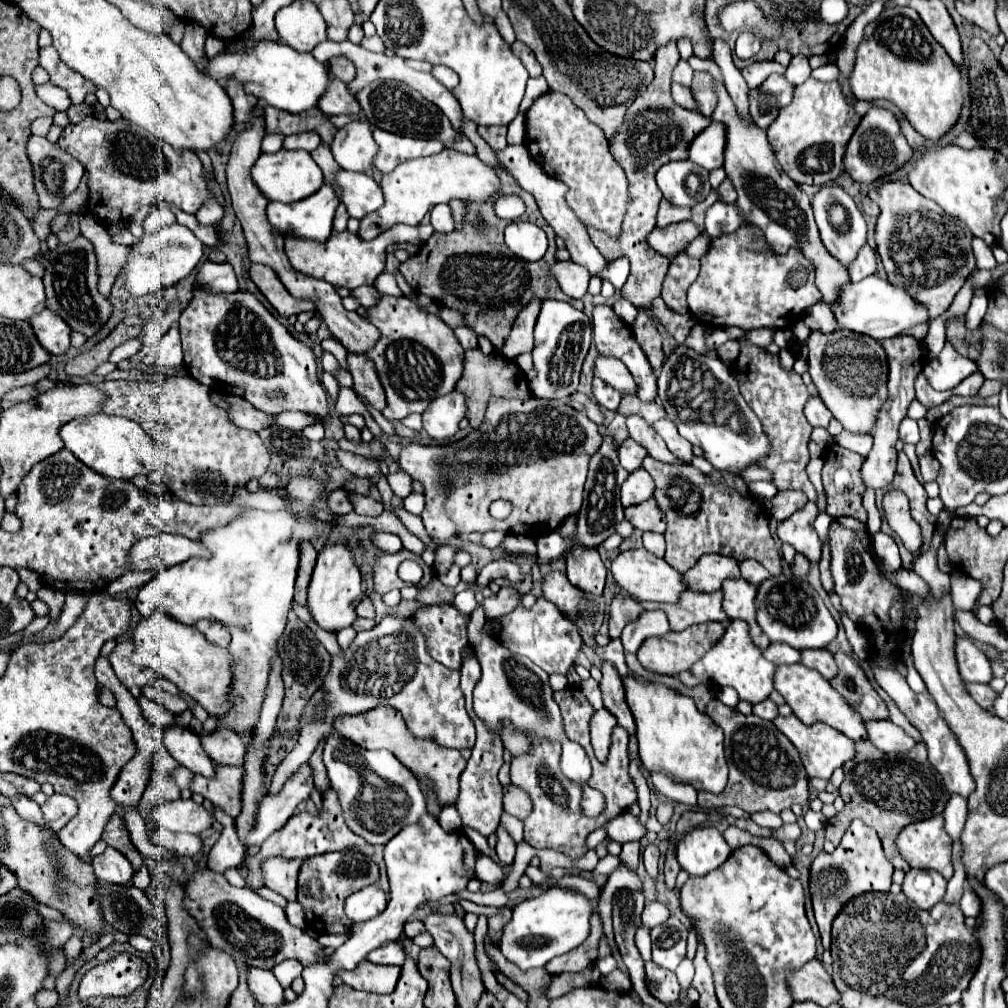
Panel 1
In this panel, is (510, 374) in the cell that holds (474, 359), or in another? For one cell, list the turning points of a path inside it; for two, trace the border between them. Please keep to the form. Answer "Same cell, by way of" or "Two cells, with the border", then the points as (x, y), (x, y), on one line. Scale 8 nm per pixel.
Same cell, by way of (490, 373)

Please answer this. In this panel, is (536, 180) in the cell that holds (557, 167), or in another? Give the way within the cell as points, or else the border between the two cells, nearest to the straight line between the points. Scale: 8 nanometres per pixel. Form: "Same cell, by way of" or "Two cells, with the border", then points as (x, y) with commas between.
Two cells, with the border (529, 153), (532, 159), (540, 165), (541, 170), (544, 170), (545, 174), (565, 183), (565, 186), (568, 188), (568, 192), (565, 192), (565, 195)

